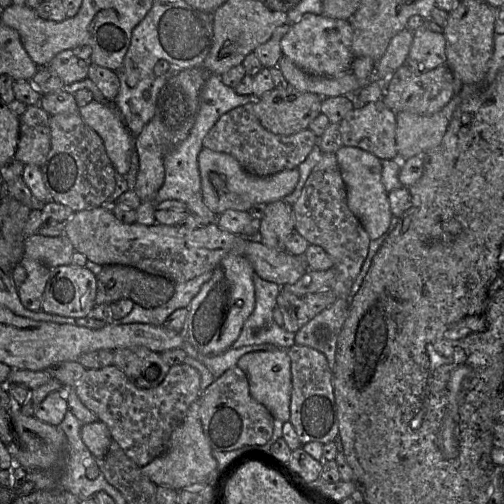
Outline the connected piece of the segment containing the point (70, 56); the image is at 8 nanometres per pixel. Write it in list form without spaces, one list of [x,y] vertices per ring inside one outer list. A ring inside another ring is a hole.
[[[89,47],[64,50],[52,58],[46,67],[54,72],[64,85],[69,85],[87,78],[92,64],[89,60],[90,54]]]

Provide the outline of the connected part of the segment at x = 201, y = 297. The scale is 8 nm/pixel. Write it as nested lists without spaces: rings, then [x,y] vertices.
[[[240,254],[224,257],[187,307],[188,315],[181,332],[184,341],[203,355],[218,355],[230,349],[255,307],[253,273],[246,257]]]

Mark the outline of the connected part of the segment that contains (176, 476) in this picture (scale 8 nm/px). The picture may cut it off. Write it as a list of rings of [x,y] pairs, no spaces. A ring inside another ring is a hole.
[[[200,398],[190,406],[184,421],[172,433],[166,451],[141,468],[141,472],[157,486],[180,491],[209,484],[217,472],[217,461],[212,456],[213,449],[203,432],[199,411]]]

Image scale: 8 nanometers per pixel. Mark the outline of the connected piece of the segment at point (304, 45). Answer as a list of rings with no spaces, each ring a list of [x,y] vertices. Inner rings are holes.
[[[304,14],[296,23],[290,23],[289,31],[281,39],[283,56],[305,72],[317,76],[337,76],[349,71],[354,58],[351,47],[352,28],[349,21],[322,14]]]

